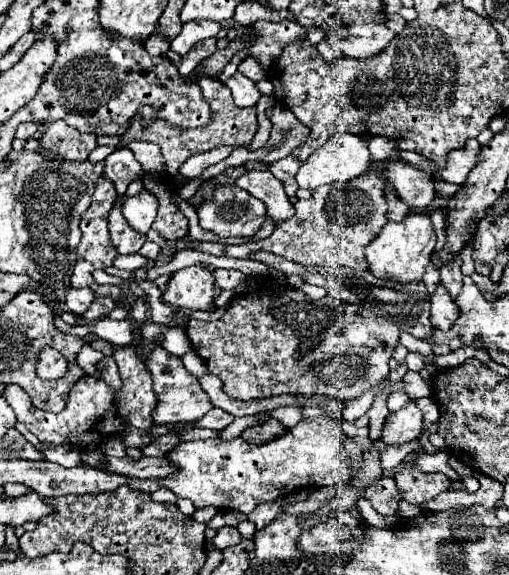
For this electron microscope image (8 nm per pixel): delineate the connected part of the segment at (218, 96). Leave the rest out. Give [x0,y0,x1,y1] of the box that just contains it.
[119,78,259,186]

